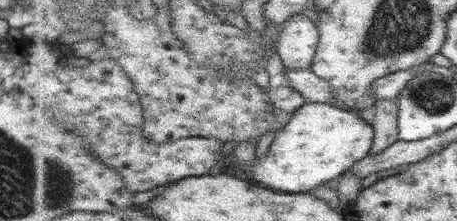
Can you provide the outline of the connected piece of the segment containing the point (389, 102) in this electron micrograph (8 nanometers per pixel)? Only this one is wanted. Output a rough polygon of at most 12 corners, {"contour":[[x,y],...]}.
{"contour":[[383,99],[375,106],[377,137],[371,155],[399,142],[401,105]]}

